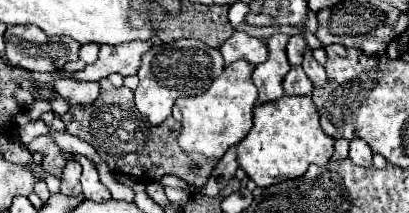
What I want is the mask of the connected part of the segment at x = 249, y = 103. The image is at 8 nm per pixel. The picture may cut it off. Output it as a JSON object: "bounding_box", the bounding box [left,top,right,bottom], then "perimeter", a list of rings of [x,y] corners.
{"bounding_box":[176,62,256,160],"perimeter":[[[248,62],[228,64],[204,94],[176,100],[176,106],[182,112],[182,132],[180,132],[182,150],[198,152],[204,154],[206,158],[218,160],[230,146],[236,146],[250,132],[252,110],[256,106],[256,88],[250,78],[252,72],[254,64]]]}

